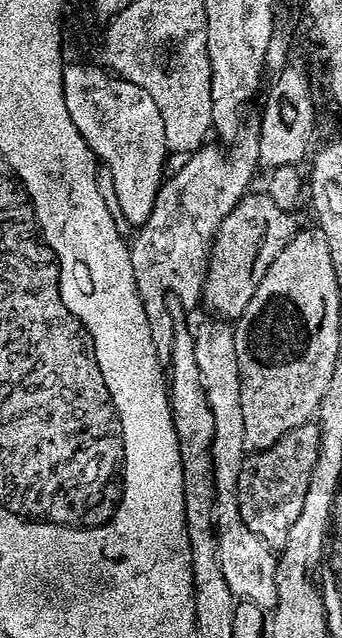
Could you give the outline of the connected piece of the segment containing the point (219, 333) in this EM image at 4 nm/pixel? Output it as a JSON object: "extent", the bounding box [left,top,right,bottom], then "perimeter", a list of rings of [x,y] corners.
{"extent":[194,322,278,609],"perimeter":[[[212,322],[216,323],[204,323],[200,328],[195,328],[194,338],[200,375],[204,379],[208,404],[216,422],[215,441],[212,442],[212,475],[216,478],[216,559],[220,562],[222,577],[226,577],[226,585],[230,585],[230,593],[234,593],[237,600],[272,609],[278,599],[277,552],[268,546],[266,540],[246,527],[239,512],[238,479],[246,456],[246,425],[242,421],[242,381],[238,369],[236,333],[227,322]]]}

